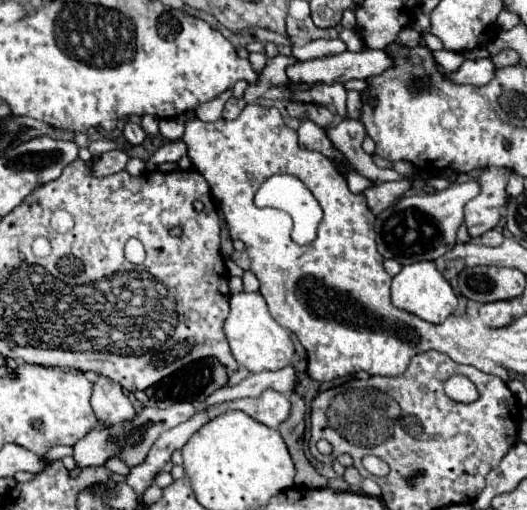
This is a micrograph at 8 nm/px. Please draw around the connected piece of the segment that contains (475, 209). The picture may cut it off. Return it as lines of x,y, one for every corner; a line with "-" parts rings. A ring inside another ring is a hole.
488,167
480,175
480,195
466,203
464,223
468,227
470,239
496,227
500,219
500,207
506,203
506,183
510,171
502,167

